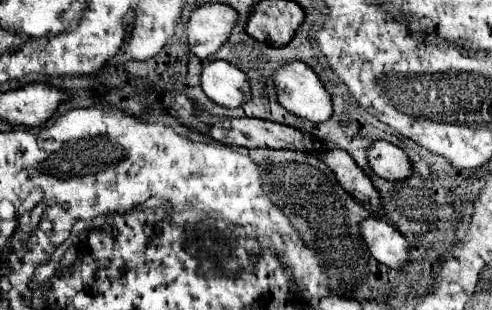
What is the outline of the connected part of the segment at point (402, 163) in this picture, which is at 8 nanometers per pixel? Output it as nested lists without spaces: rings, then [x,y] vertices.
[[[372,141],[366,149],[366,157],[372,171],[382,179],[406,179],[412,175],[408,155],[388,141]]]

